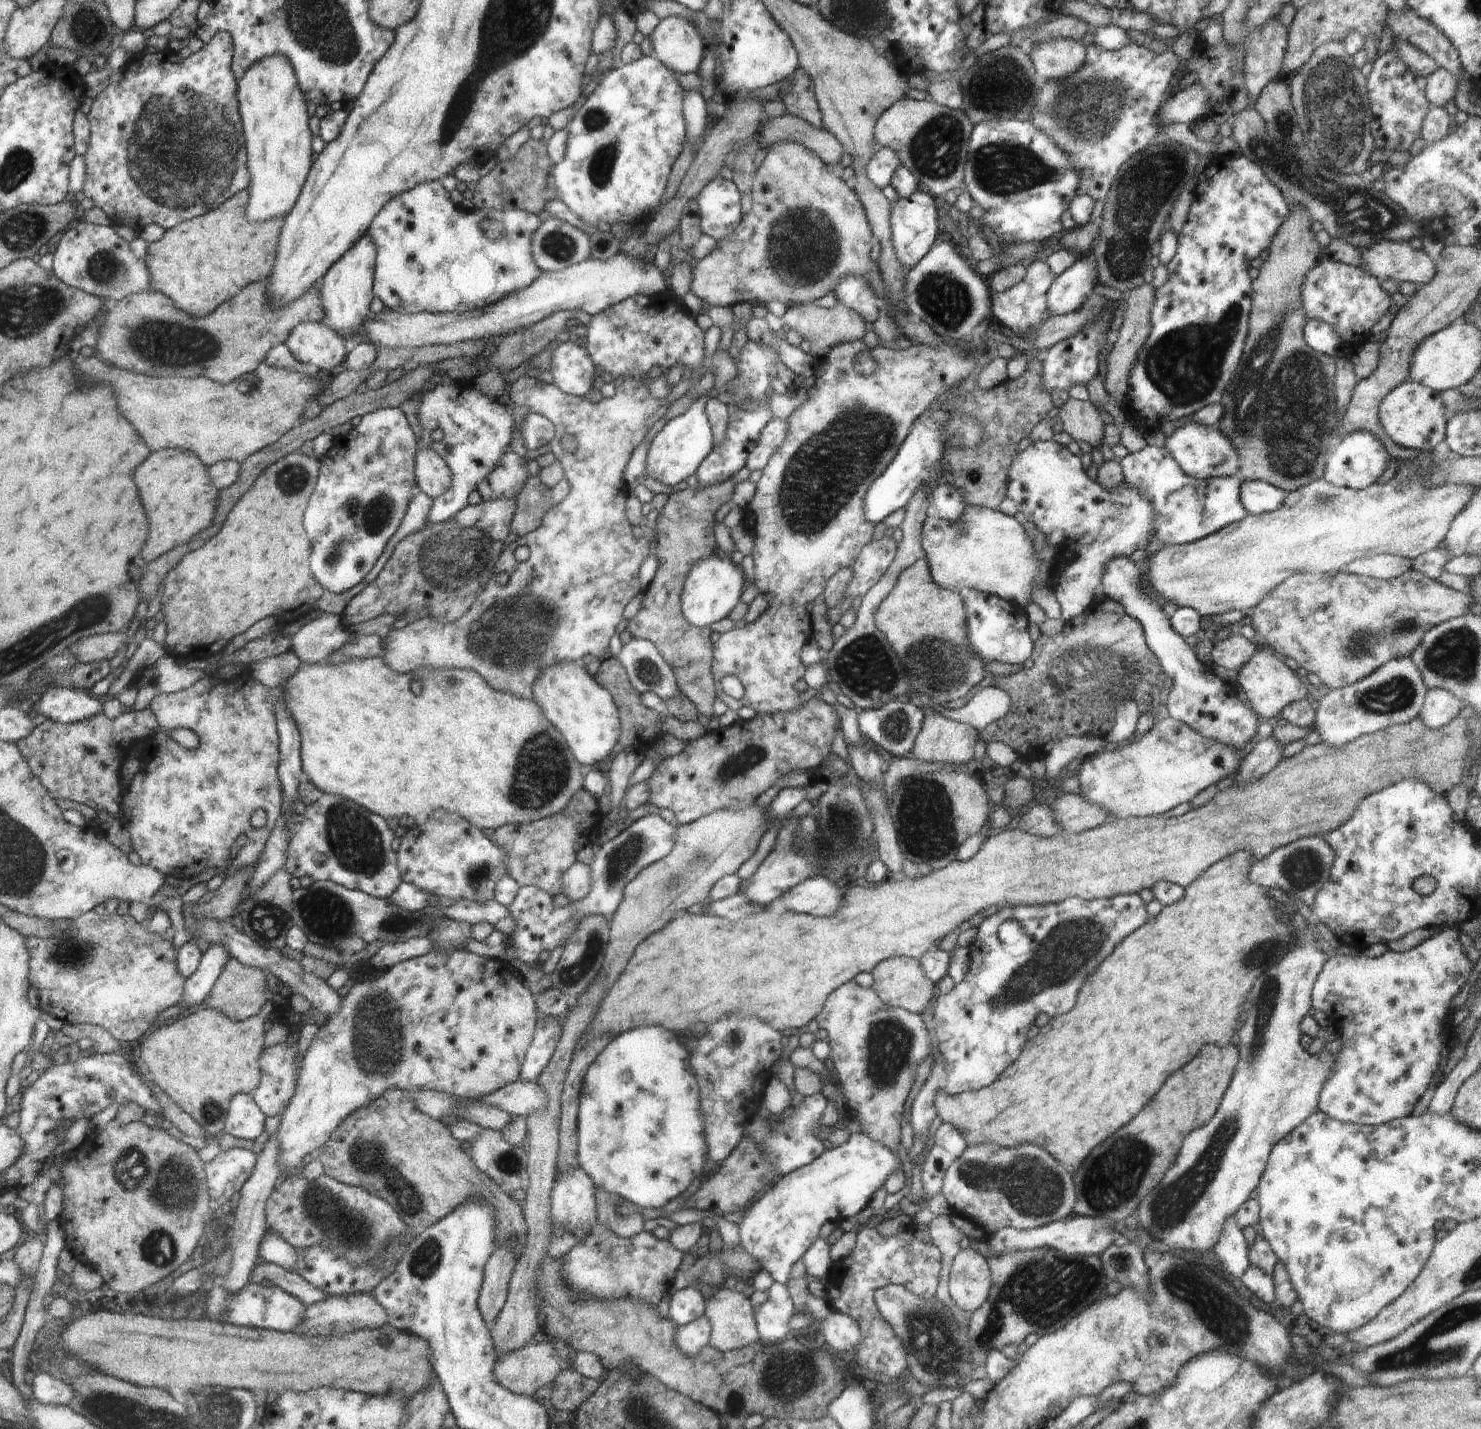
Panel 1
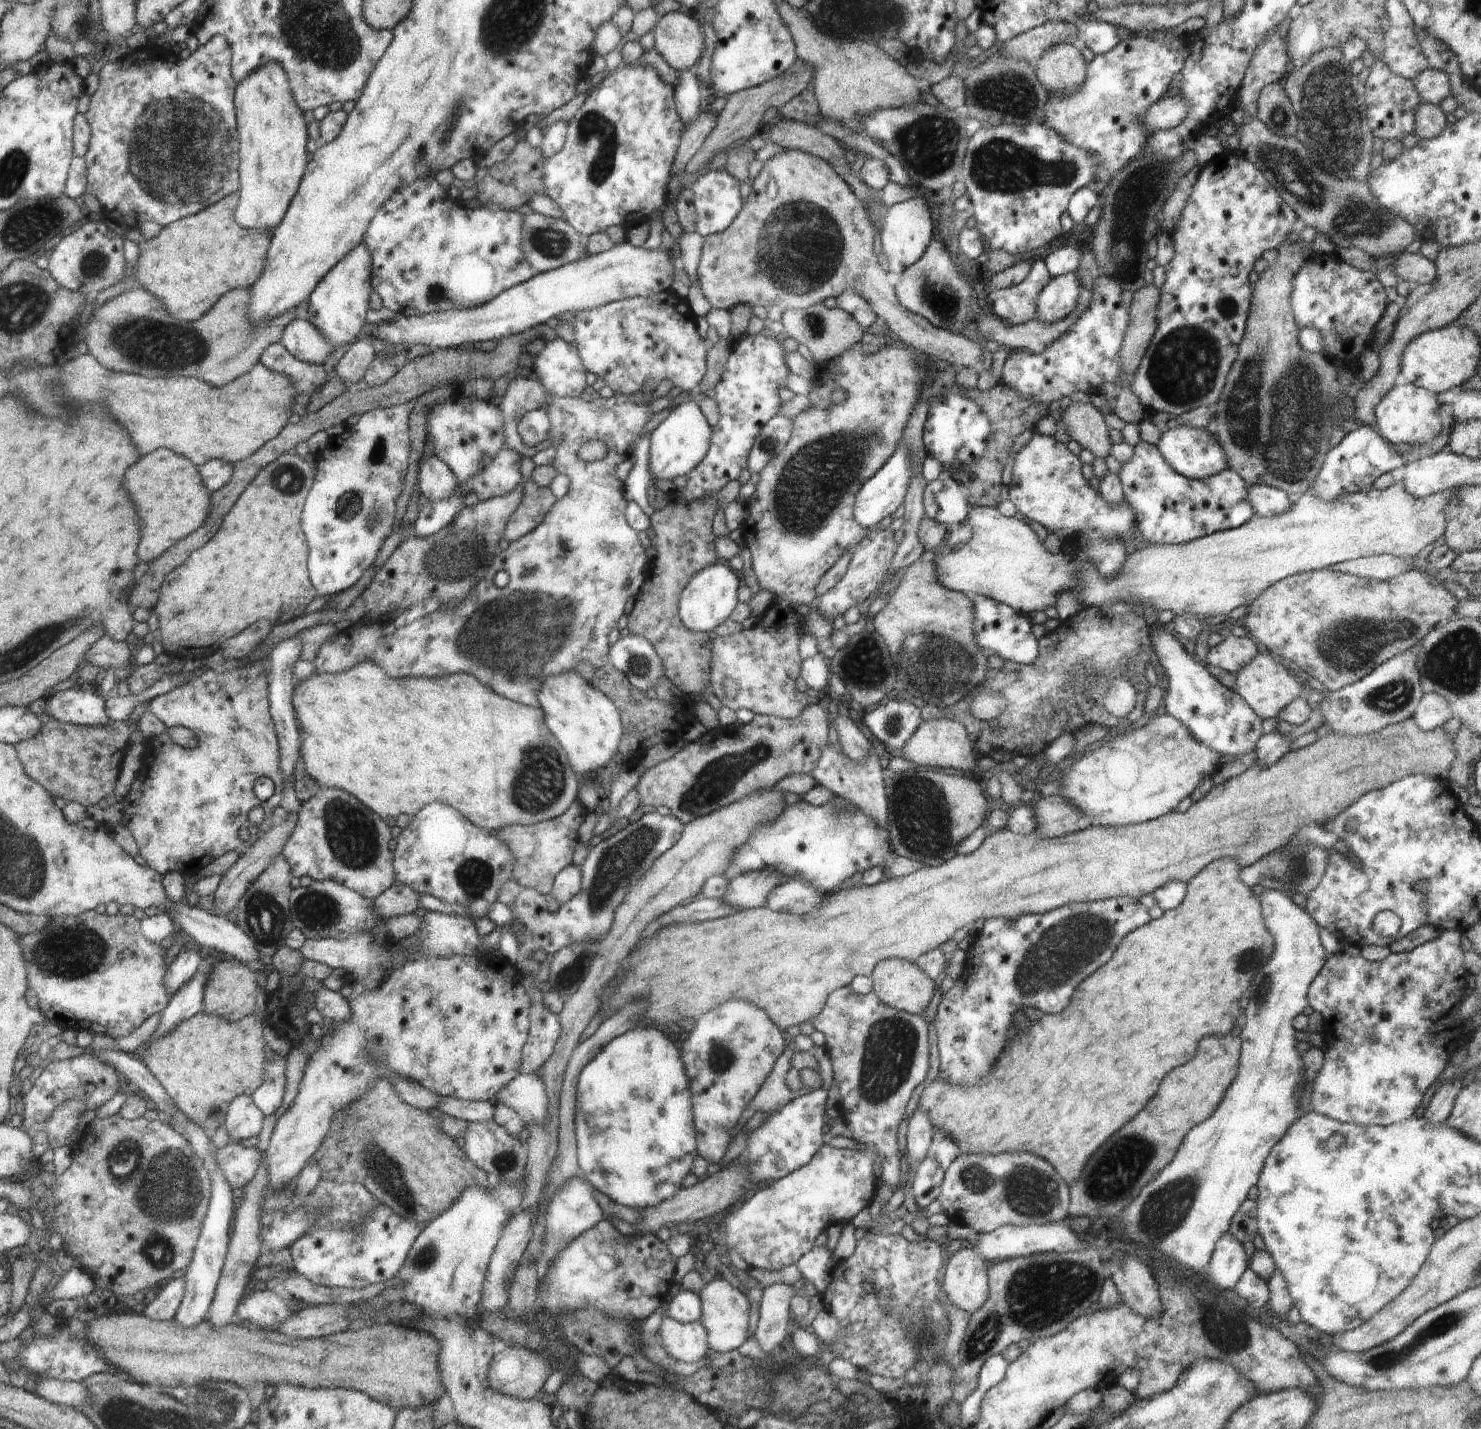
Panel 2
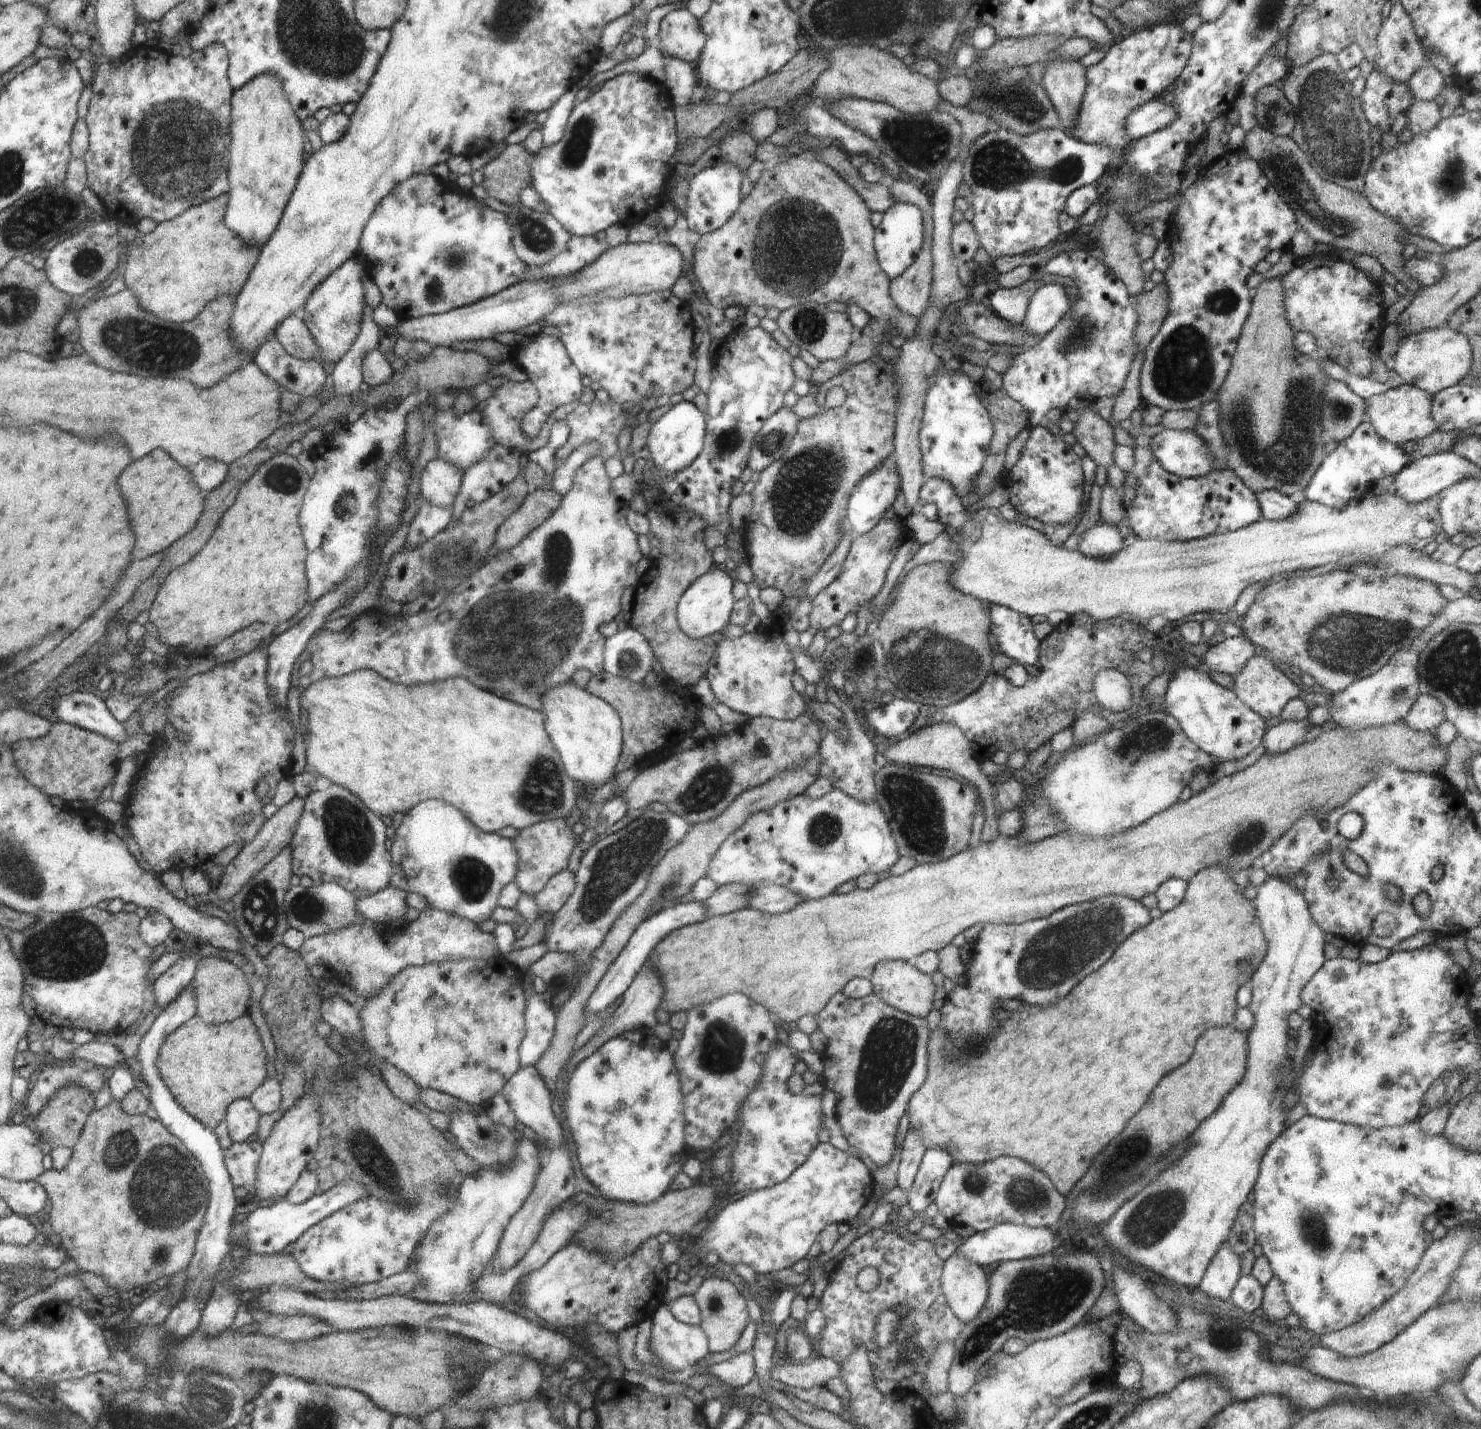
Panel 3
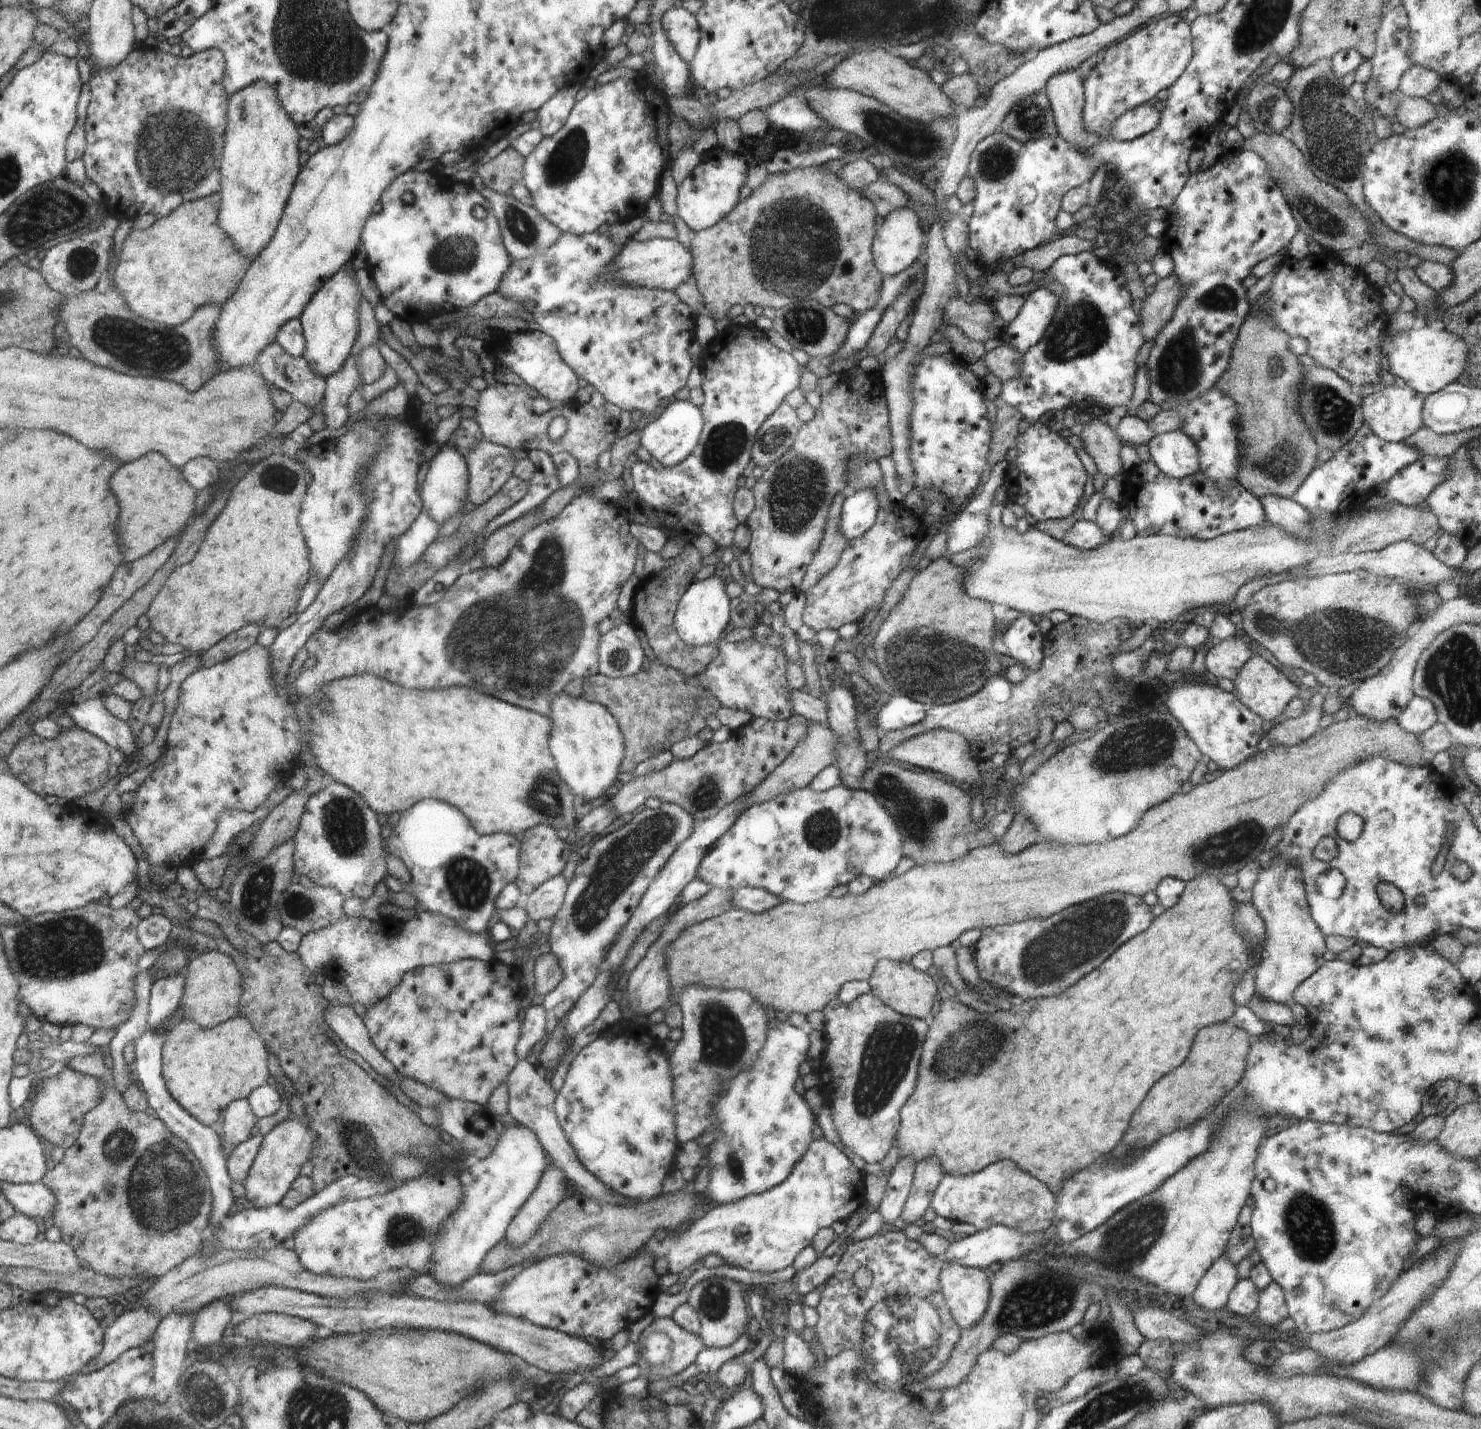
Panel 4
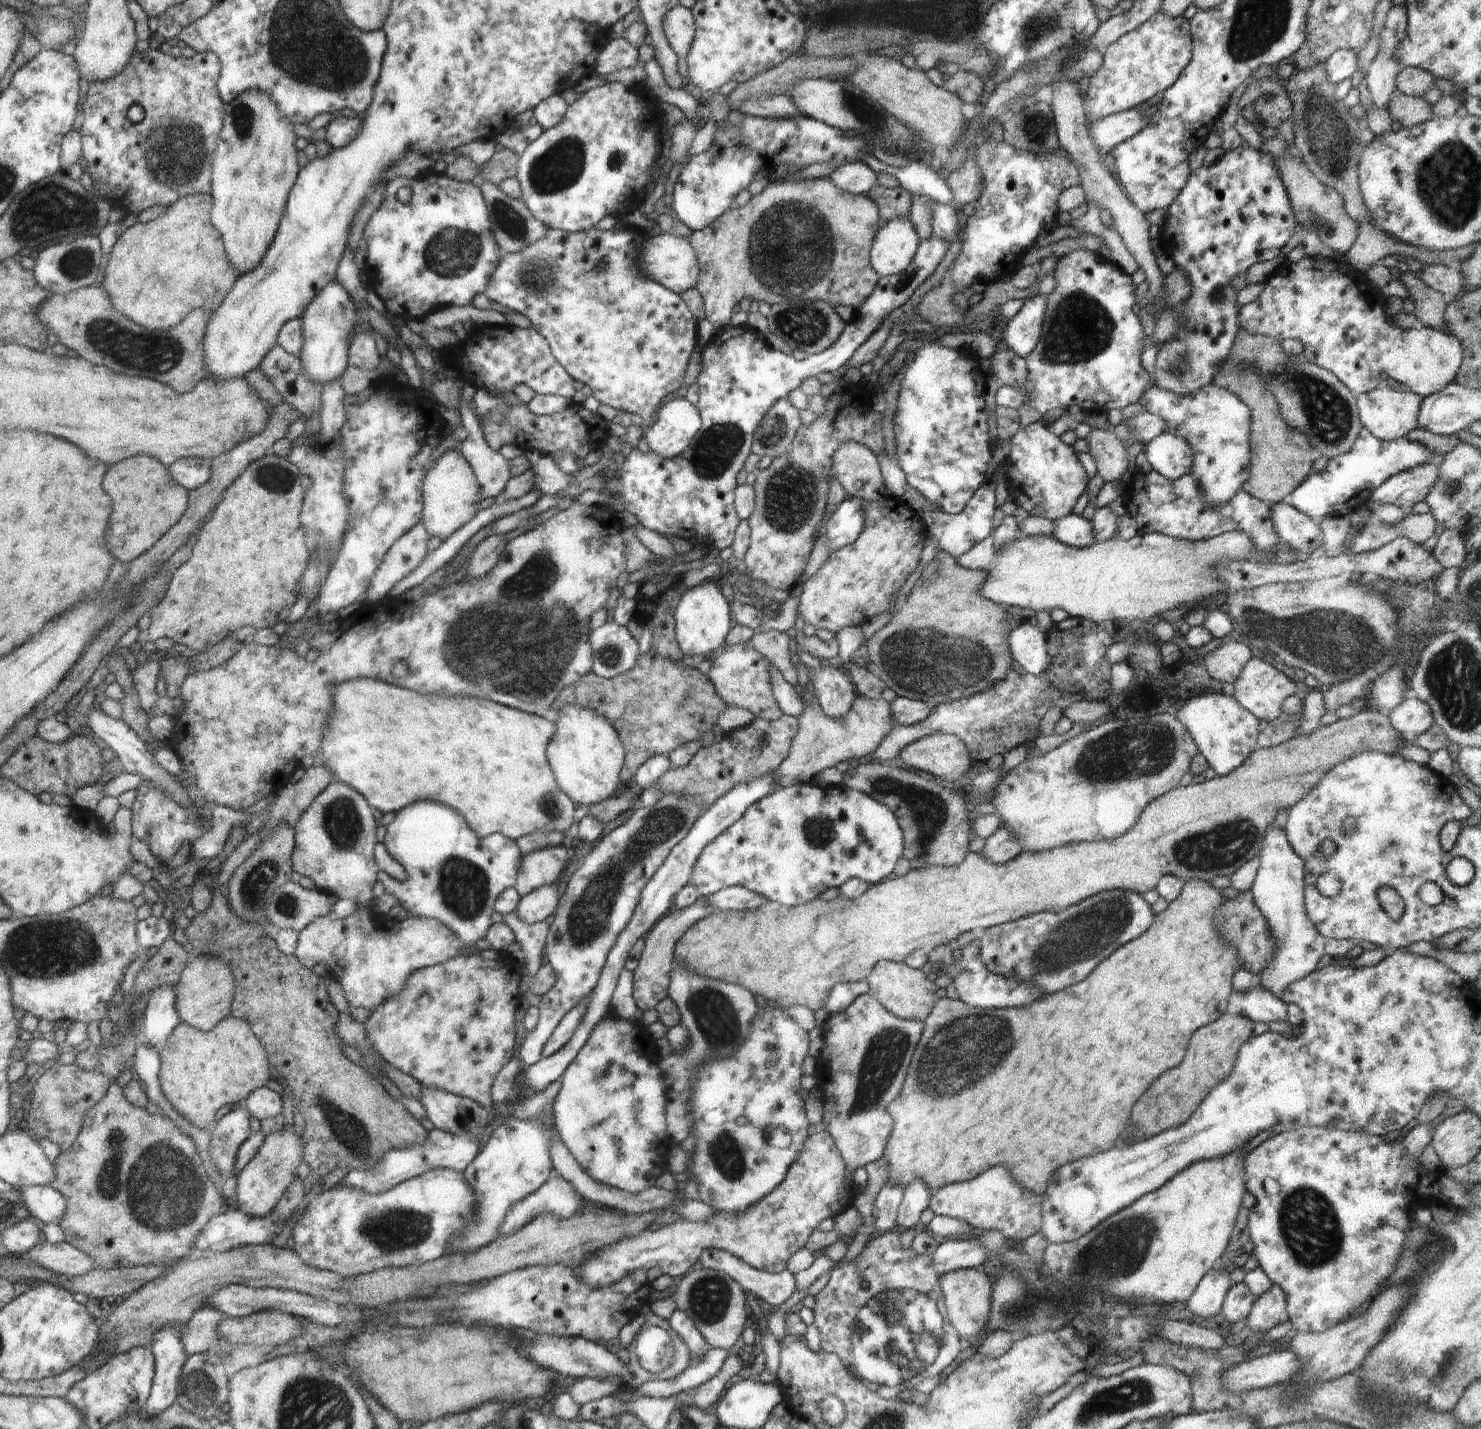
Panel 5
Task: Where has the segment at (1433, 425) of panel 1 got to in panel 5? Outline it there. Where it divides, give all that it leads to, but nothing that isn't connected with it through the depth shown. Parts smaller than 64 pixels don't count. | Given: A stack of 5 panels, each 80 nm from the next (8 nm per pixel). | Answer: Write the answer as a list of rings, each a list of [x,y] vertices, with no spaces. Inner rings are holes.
[[[1381,386],[1355,399],[1361,427],[1366,428],[1377,440],[1397,440],[1407,437],[1408,432],[1417,428],[1418,412],[1423,398],[1408,389],[1400,392]]]

